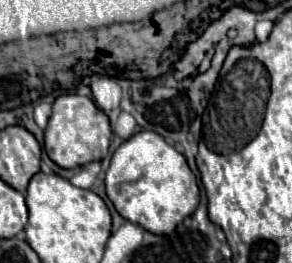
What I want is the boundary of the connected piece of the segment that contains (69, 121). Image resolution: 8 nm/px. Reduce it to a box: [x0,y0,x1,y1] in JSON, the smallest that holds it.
[45,94,111,168]

